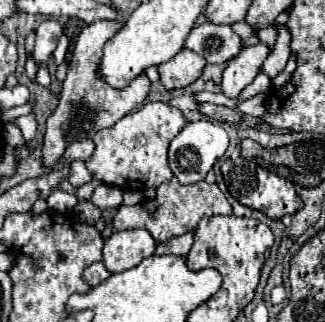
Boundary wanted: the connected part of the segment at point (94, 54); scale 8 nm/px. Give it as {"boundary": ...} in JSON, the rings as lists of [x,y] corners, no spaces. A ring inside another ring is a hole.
{"boundary":[[[106,19],[94,21],[94,23],[82,27],[82,31],[74,43],[72,57],[68,61],[68,75],[62,85],[60,97],[58,97],[58,107],[46,119],[46,135],[44,135],[44,147],[42,147],[46,165],[56,165],[58,159],[64,155],[66,145],[70,145],[74,141],[90,139],[90,137],[94,137],[94,133],[108,129],[118,119],[122,119],[126,113],[138,109],[144,103],[146,95],[150,93],[150,79],[146,77],[146,73],[142,73],[142,75],[134,77],[134,81],[130,81],[122,89],[112,87],[112,95],[108,95],[110,85],[106,85],[106,81],[102,81],[102,75],[98,73],[98,65],[100,65],[102,49],[106,45],[106,41],[110,41],[110,37],[114,37],[114,33],[118,33],[118,29],[122,29],[122,21],[106,21]]]}

